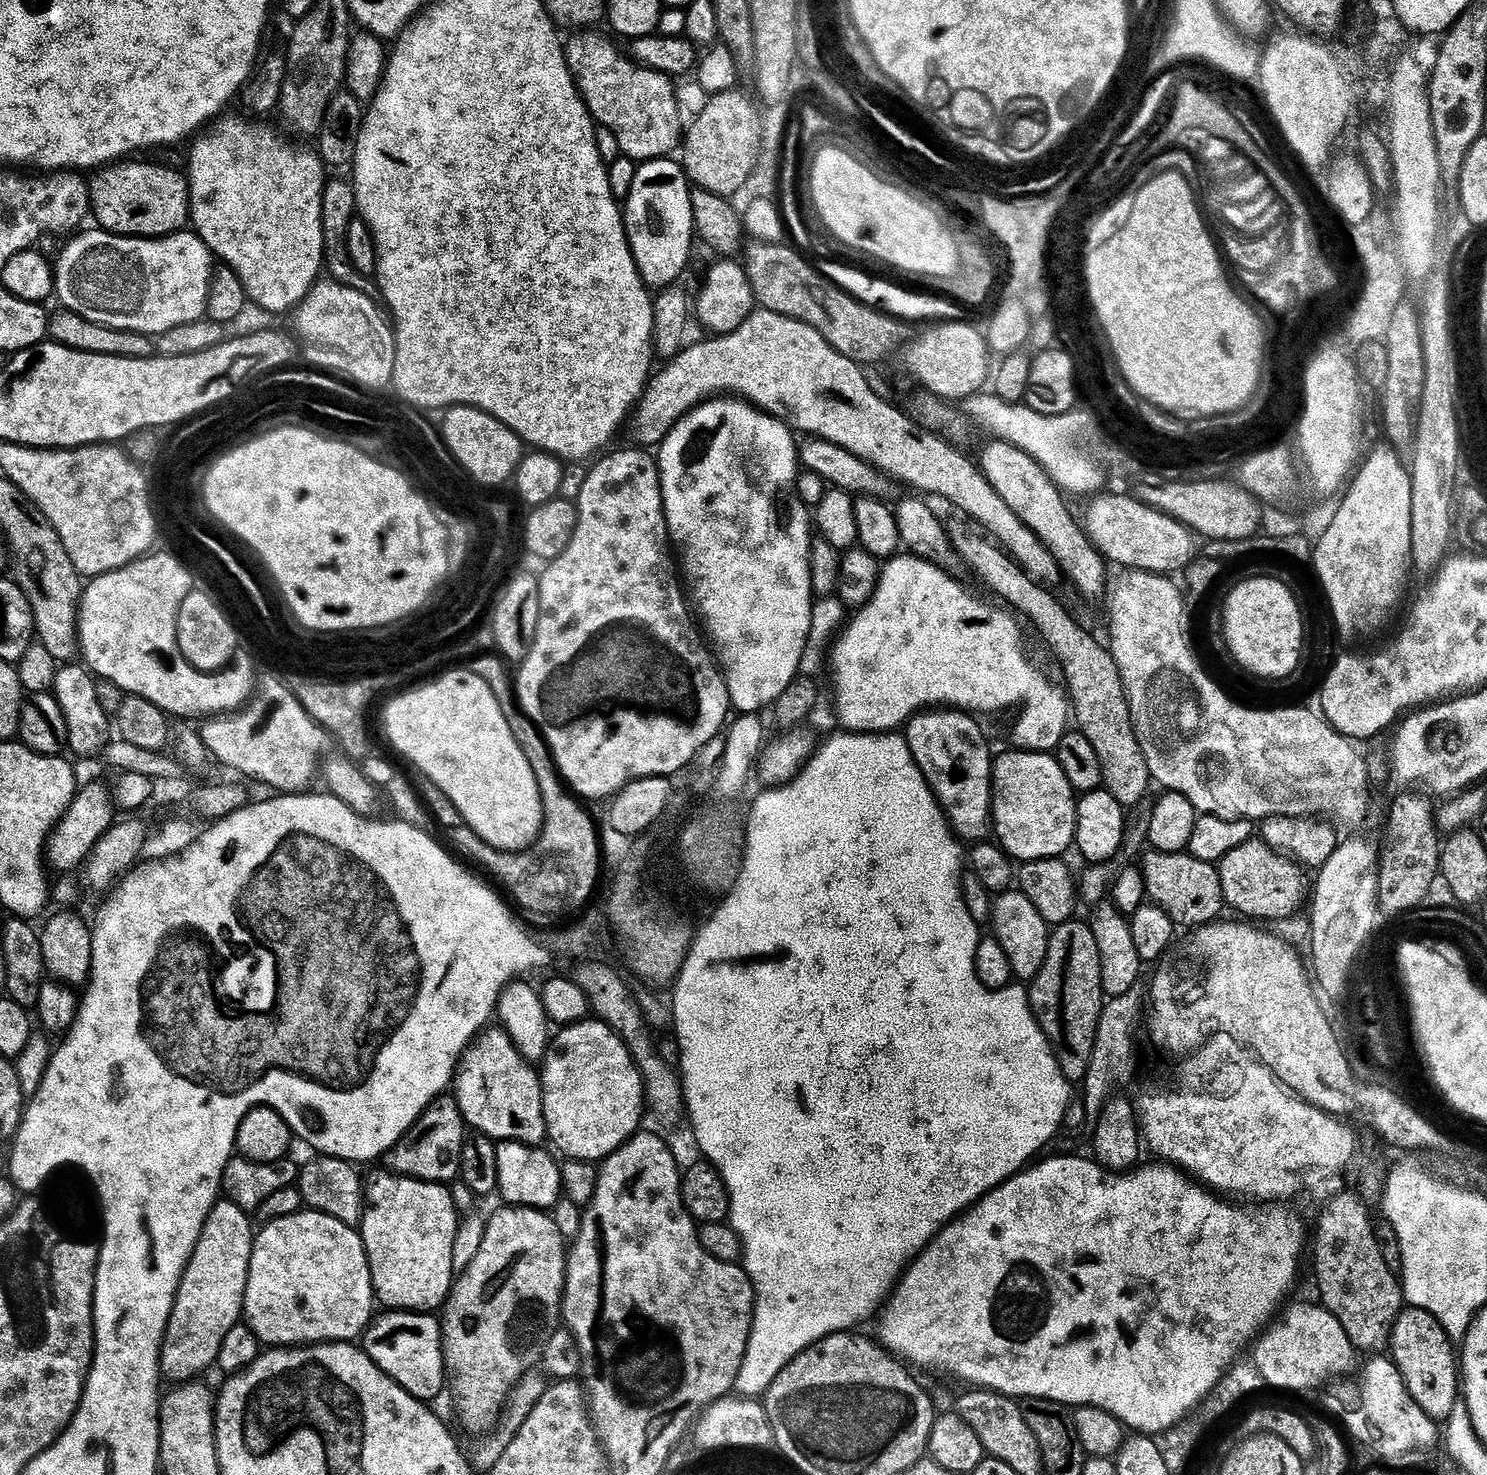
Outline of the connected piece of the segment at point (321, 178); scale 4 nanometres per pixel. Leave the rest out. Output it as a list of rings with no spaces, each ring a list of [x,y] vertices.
[[[220,118],[215,121],[207,130],[201,131],[191,141],[192,153],[188,156],[188,203],[190,205],[190,224],[196,235],[201,236],[206,242],[208,249],[212,251],[217,261],[223,262],[227,267],[232,268],[238,274],[242,286],[248,292],[248,299],[251,303],[264,307],[266,311],[275,314],[281,312],[291,313],[306,298],[306,294],[321,279],[324,268],[324,231],[322,230],[322,194],[326,183],[326,165],[315,151],[299,152],[291,148],[284,140],[279,140],[272,132],[259,128],[260,124],[249,122],[247,119],[224,120]]]

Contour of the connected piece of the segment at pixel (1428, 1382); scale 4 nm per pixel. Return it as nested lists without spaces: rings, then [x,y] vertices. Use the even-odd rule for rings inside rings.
[[[1405,1307],[1392,1323],[1390,1359],[1400,1371],[1414,1402],[1430,1419],[1444,1422],[1458,1399],[1458,1358],[1453,1341],[1448,1339],[1437,1320],[1426,1310]]]

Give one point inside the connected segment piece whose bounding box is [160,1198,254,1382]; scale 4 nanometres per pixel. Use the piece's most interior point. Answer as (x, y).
(209, 1301)

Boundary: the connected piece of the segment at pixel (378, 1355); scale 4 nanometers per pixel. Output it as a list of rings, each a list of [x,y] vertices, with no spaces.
[[[395,1310],[389,1311],[388,1316],[381,1318],[373,1319],[369,1329],[364,1333],[362,1337],[362,1347],[365,1352],[367,1352],[369,1358],[372,1360],[372,1363],[378,1365],[381,1370],[388,1375],[388,1377],[395,1382],[398,1386],[402,1386],[405,1390],[408,1391],[409,1396],[413,1396],[416,1400],[421,1402],[432,1402],[432,1399],[439,1394],[440,1391],[445,1391],[446,1388],[446,1373],[444,1370],[444,1333],[442,1331],[442,1324],[435,1315],[425,1314],[423,1312],[398,1312]]]

